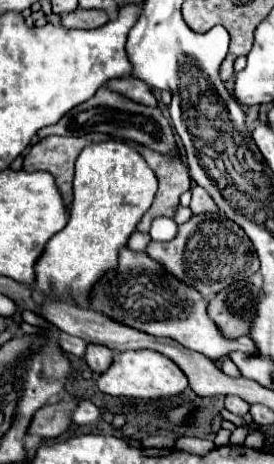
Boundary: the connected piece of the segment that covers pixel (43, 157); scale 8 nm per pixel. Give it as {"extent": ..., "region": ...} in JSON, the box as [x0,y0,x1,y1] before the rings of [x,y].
{"extent":[24,134,112,206],"region":[[[88,134],[80,138],[66,138],[66,136],[48,136],[36,142],[24,158],[24,170],[46,170],[54,176],[56,186],[62,194],[64,206],[72,202],[72,172],[74,162],[80,150],[94,142],[112,140],[108,134]]]}

